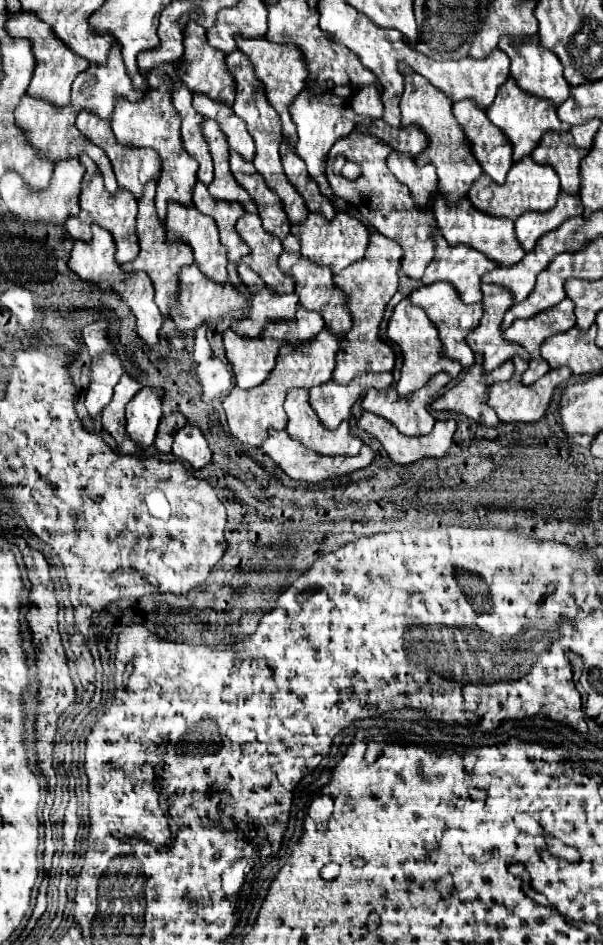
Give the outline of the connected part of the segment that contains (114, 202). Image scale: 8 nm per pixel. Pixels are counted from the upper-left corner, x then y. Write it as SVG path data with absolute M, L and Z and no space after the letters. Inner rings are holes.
M81 153L79 161L87 167L85 177L83 177L83 189L79 195L79 215L77 217L69 217L69 221L65 223L69 235L73 239L81 239L87 241L91 237L91 223L99 223L101 227L105 227L107 231L111 231L117 250L115 258L121 265L129 263L137 257L139 253L139 241L137 241L137 229L135 229L135 221L137 221L137 199L131 193L125 193L125 189L117 189L117 195L109 193L101 181L101 173L97 173L97 165L91 157L85 157L85 153Z

